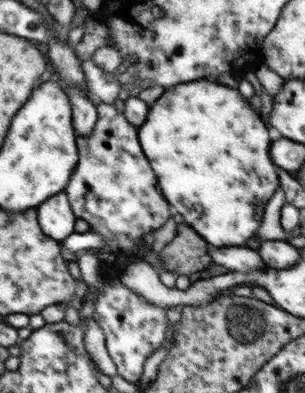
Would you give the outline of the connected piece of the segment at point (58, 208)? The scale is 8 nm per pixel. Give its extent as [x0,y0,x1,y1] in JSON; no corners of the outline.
[36,192,76,243]

